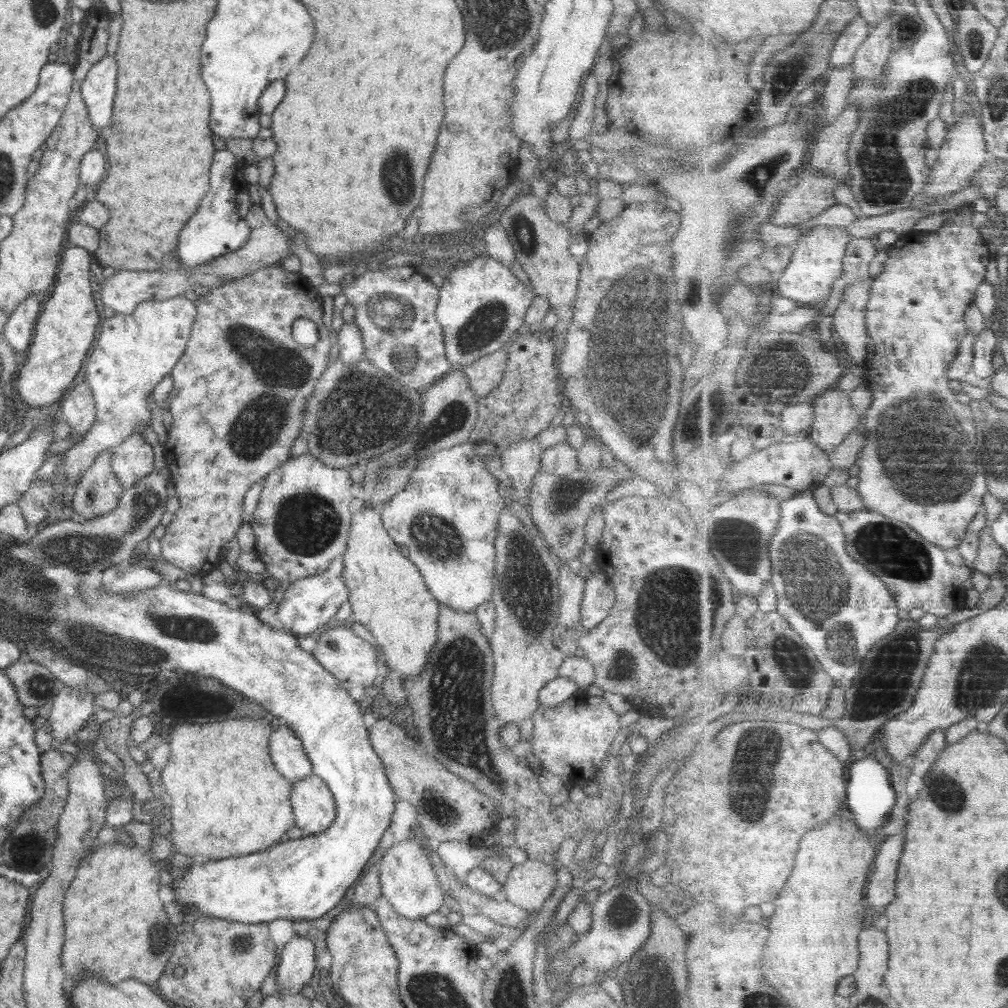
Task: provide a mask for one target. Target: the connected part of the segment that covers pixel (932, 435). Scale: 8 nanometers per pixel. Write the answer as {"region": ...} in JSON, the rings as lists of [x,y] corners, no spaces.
{"region":[[[973,204],[964,206],[964,208],[956,212],[956,215],[952,216],[942,227],[935,231],[936,238],[916,242],[912,241],[908,236],[904,236],[890,246],[888,249],[889,258],[885,263],[886,266],[873,282],[873,291],[867,314],[868,330],[871,335],[869,344],[870,358],[868,358],[865,365],[867,369],[865,382],[873,393],[874,401],[869,407],[864,420],[862,420],[866,426],[866,437],[869,439],[869,443],[856,462],[861,469],[861,473],[858,476],[859,484],[856,487],[863,496],[868,509],[885,514],[891,519],[899,520],[902,523],[908,523],[916,533],[926,536],[930,542],[934,542],[934,544],[938,544],[944,549],[961,547],[968,535],[968,528],[970,528],[972,520],[980,514],[980,511],[984,510],[982,504],[984,504],[984,496],[988,494],[989,478],[986,478],[987,474],[978,474],[980,470],[984,470],[982,463],[985,462],[985,457],[983,456],[983,449],[978,442],[977,417],[970,404],[960,403],[956,399],[957,393],[950,388],[952,378],[948,376],[948,370],[952,368],[952,362],[958,358],[960,344],[962,344],[962,340],[968,334],[968,324],[964,320],[966,310],[970,308],[972,302],[975,302],[976,290],[987,281],[988,265],[994,259],[993,249],[989,247],[988,240],[984,239],[980,229],[972,225],[972,216],[976,212],[978,210],[974,208]]]}

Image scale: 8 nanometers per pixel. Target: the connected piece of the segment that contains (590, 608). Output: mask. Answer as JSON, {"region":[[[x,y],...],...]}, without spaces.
{"region":[[[598,572],[590,580],[586,580],[583,598],[580,604],[580,627],[589,631],[598,627],[602,620],[609,616],[616,593],[610,580],[603,572]]]}

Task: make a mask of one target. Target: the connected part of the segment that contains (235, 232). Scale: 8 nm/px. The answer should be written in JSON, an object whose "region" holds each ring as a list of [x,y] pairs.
{"region":[[[228,149],[216,150],[209,172],[209,190],[196,216],[182,228],[174,254],[187,268],[210,262],[213,258],[238,250],[249,239],[250,227],[245,216],[254,206],[250,202],[252,185],[244,179],[245,165]]]}

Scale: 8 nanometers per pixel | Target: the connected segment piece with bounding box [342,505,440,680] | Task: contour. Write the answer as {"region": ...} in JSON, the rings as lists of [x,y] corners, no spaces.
{"region":[[[368,505],[352,514],[342,581],[349,590],[352,619],[372,632],[384,662],[401,680],[422,674],[430,648],[438,640],[440,604],[428,590],[418,568],[401,552],[382,526],[377,509]]]}

